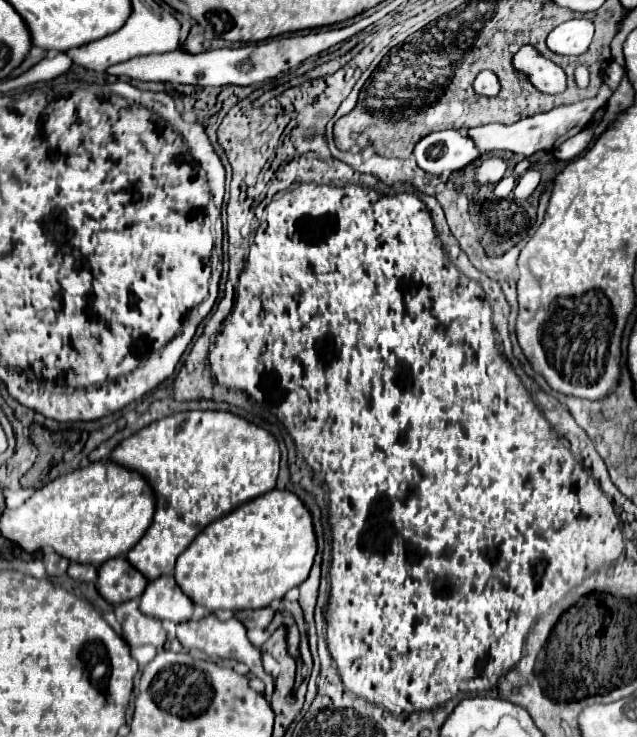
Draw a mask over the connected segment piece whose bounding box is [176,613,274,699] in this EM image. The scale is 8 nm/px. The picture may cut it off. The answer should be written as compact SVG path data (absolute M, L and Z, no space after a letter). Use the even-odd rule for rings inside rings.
M210 613L210 615L202 617L200 621L184 621L184 623L178 623L176 637L180 639L182 647L186 647L186 649L200 649L200 651L204 651L208 655L218 655L218 657L236 659L236 661L246 663L250 667L250 671L266 683L264 695L268 699L272 697L272 693L274 693L274 677L264 671L264 667L262 667L262 651L250 643L250 639L246 635L246 627L236 617L232 617L228 621L220 621L214 613Z

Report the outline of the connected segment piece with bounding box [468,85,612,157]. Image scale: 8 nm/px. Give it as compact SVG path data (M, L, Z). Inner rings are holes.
M602 85L602 91L594 99L584 99L584 101L574 103L574 105L560 105L560 107L554 107L552 111L548 111L548 113L532 115L532 117L520 119L520 121L516 121L512 125L492 123L482 125L482 127L474 127L474 129L468 129L468 135L476 141L476 145L480 147L480 153L512 151L516 155L530 157L530 155L534 155L538 151L552 151L552 149L556 149L556 145L560 145L568 137L582 131L588 125L588 121L592 119L594 111L608 103L610 95L612 95L612 91L606 85Z

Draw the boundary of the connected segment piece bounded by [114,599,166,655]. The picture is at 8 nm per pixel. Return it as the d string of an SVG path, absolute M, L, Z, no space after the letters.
M126 601L120 603L116 609L116 619L122 623L122 631L124 631L124 639L128 641L130 653L132 649L140 649L146 643L162 647L166 643L166 631L162 627L160 621L156 621L156 617L148 617L138 609L138 601Z

